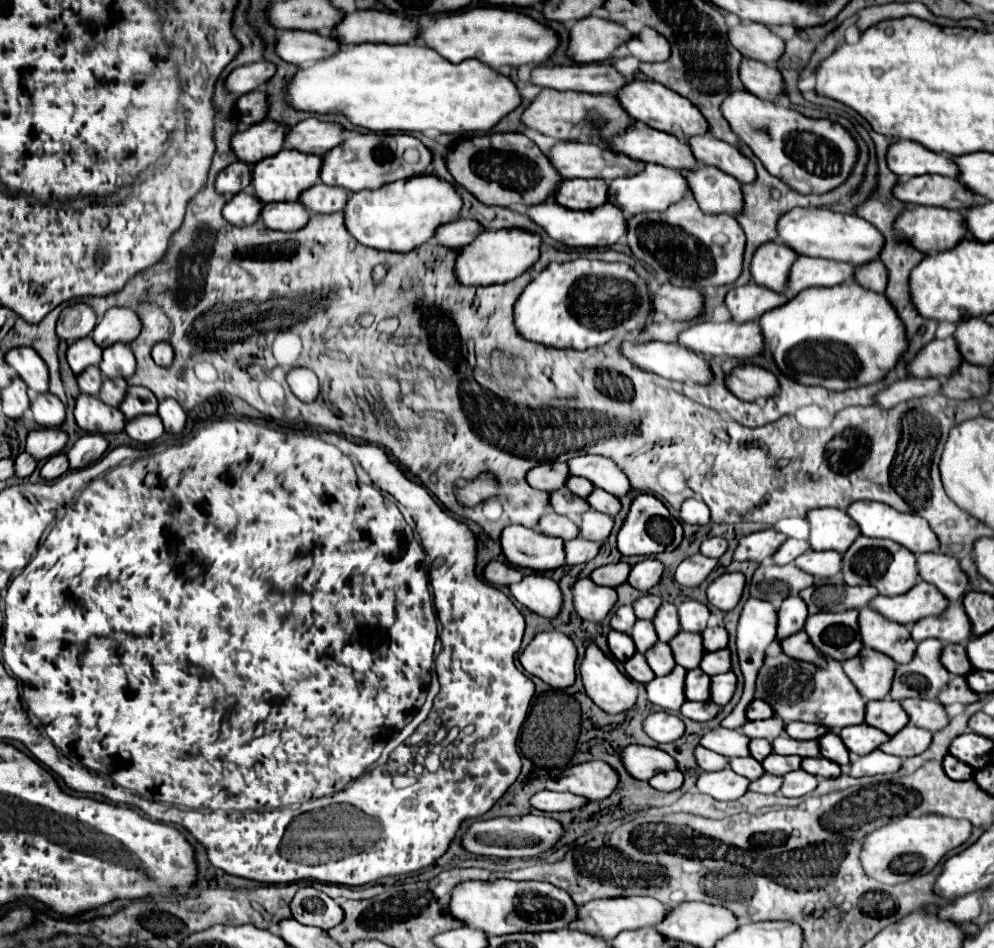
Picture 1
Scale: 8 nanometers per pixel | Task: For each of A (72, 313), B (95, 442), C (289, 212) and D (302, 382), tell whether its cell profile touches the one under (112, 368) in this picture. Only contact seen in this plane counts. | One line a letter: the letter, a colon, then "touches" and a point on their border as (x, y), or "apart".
A: apart
B: apart
C: apart
D: apart

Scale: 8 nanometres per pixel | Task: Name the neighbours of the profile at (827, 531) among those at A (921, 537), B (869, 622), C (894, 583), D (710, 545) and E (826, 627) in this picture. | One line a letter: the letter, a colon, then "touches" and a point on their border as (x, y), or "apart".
A: touches (853, 521)
B: apart
C: touches (852, 543)
D: apart
E: apart

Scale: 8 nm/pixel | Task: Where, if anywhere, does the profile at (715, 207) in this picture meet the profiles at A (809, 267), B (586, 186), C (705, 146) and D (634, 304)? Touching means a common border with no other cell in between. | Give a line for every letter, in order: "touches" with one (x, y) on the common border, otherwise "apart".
A: apart
B: apart
C: touches (721, 171)
D: apart

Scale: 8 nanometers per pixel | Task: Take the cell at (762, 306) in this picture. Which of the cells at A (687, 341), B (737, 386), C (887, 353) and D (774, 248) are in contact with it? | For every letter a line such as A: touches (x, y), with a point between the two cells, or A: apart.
A: touches (742, 322)
B: apart
C: touches (772, 309)
D: touches (765, 286)

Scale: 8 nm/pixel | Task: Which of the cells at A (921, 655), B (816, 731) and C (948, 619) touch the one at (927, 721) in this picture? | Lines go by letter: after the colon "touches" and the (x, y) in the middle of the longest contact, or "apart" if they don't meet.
A: touches (918, 698)
B: apart
C: apart

